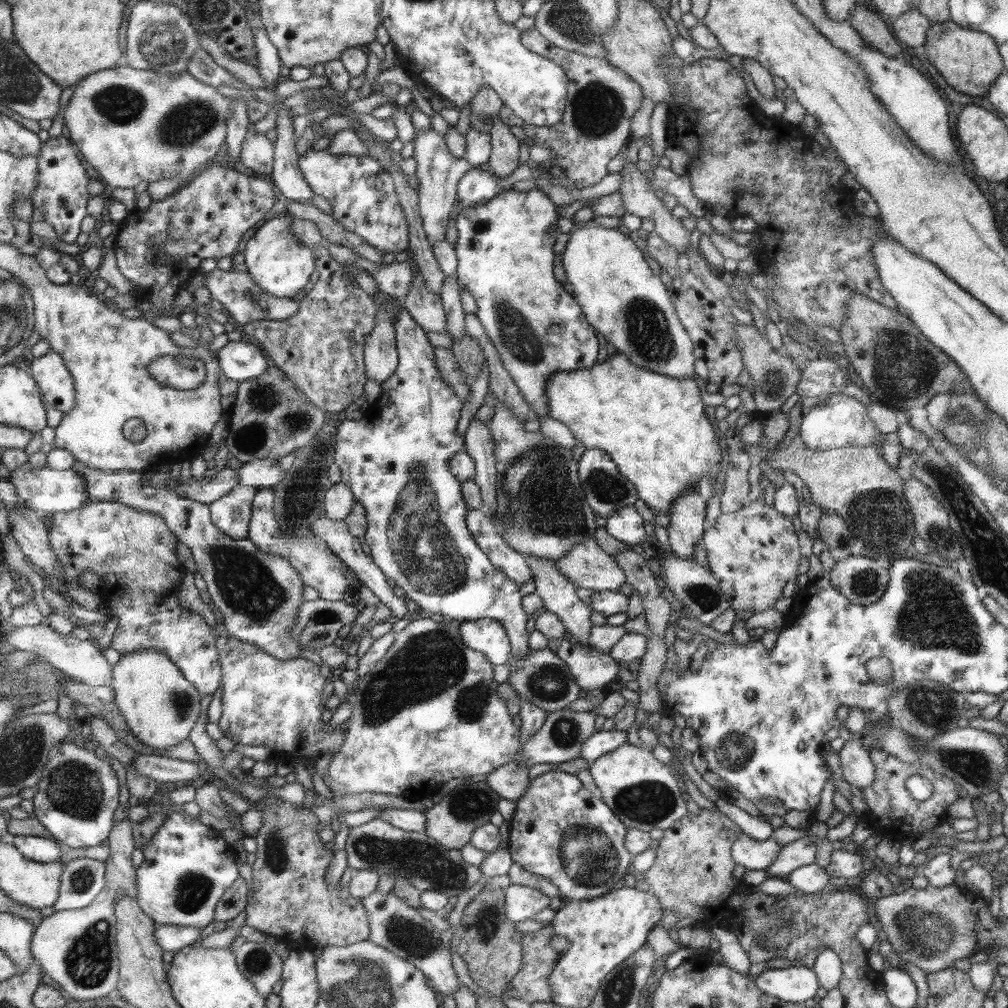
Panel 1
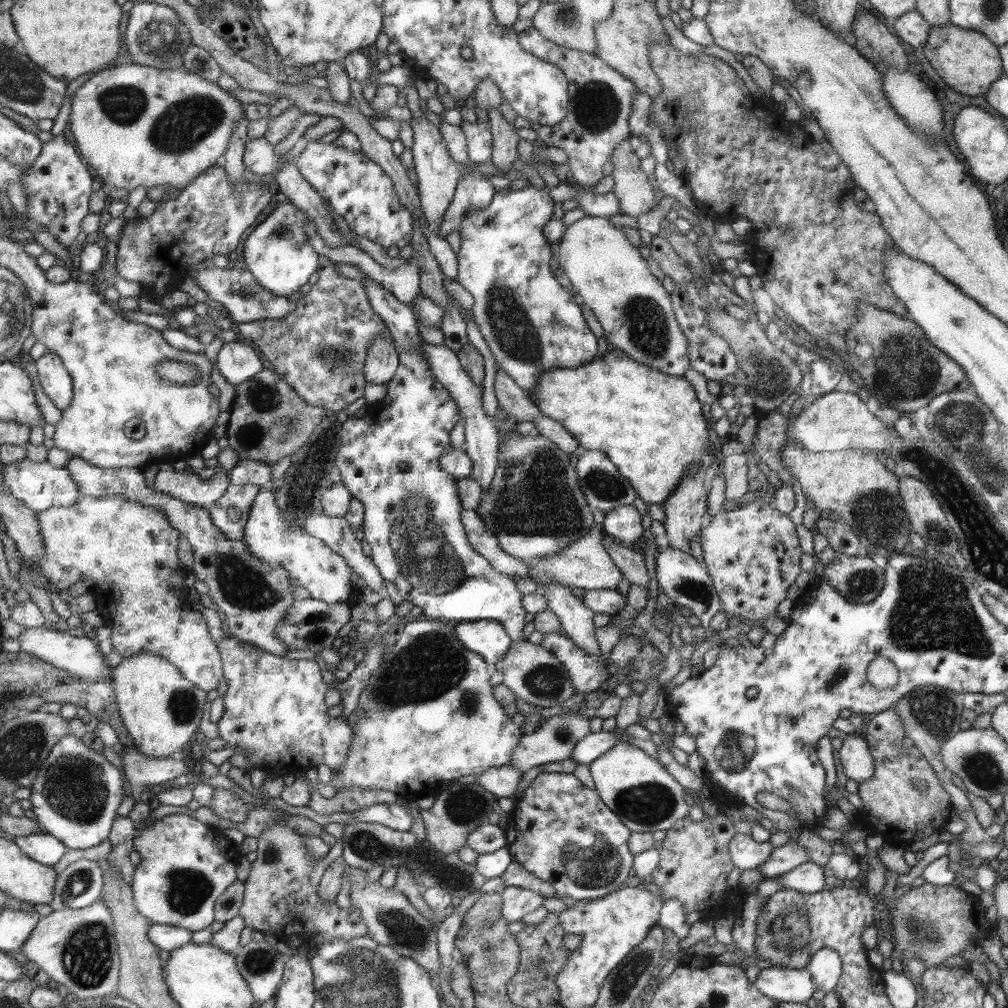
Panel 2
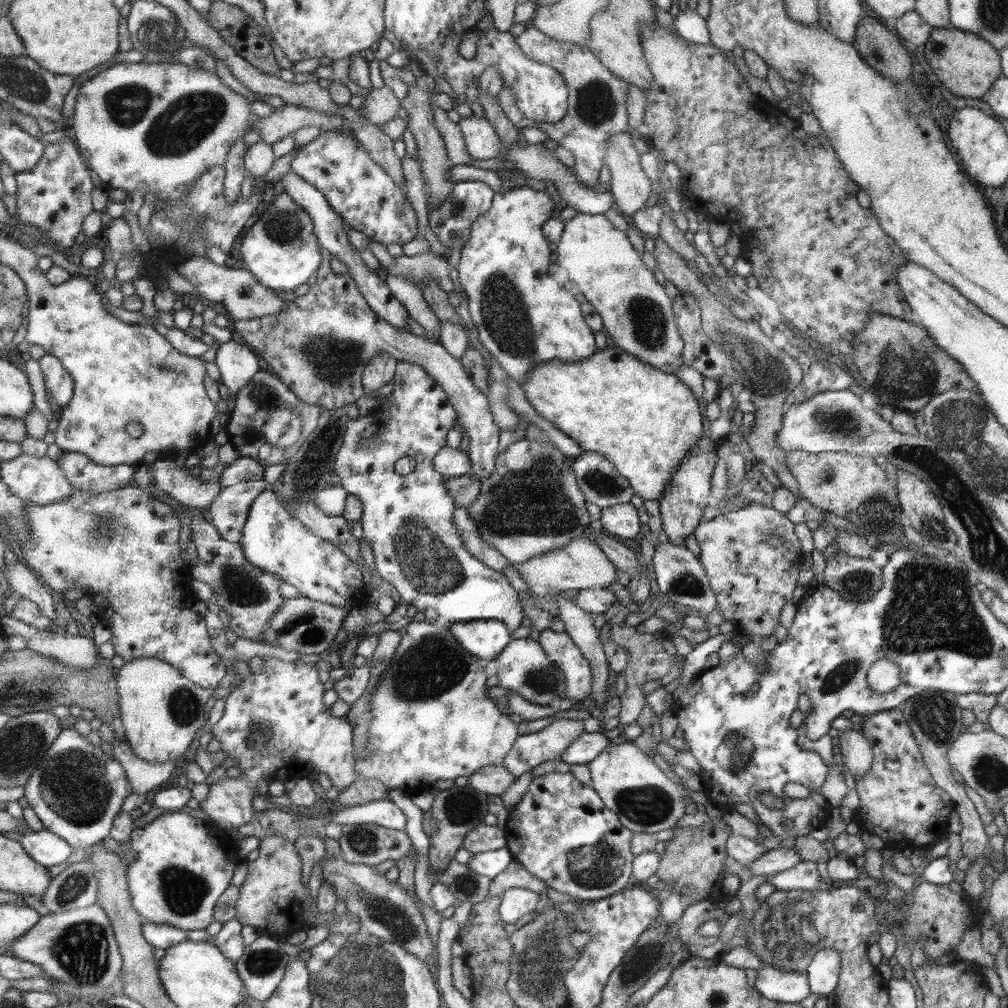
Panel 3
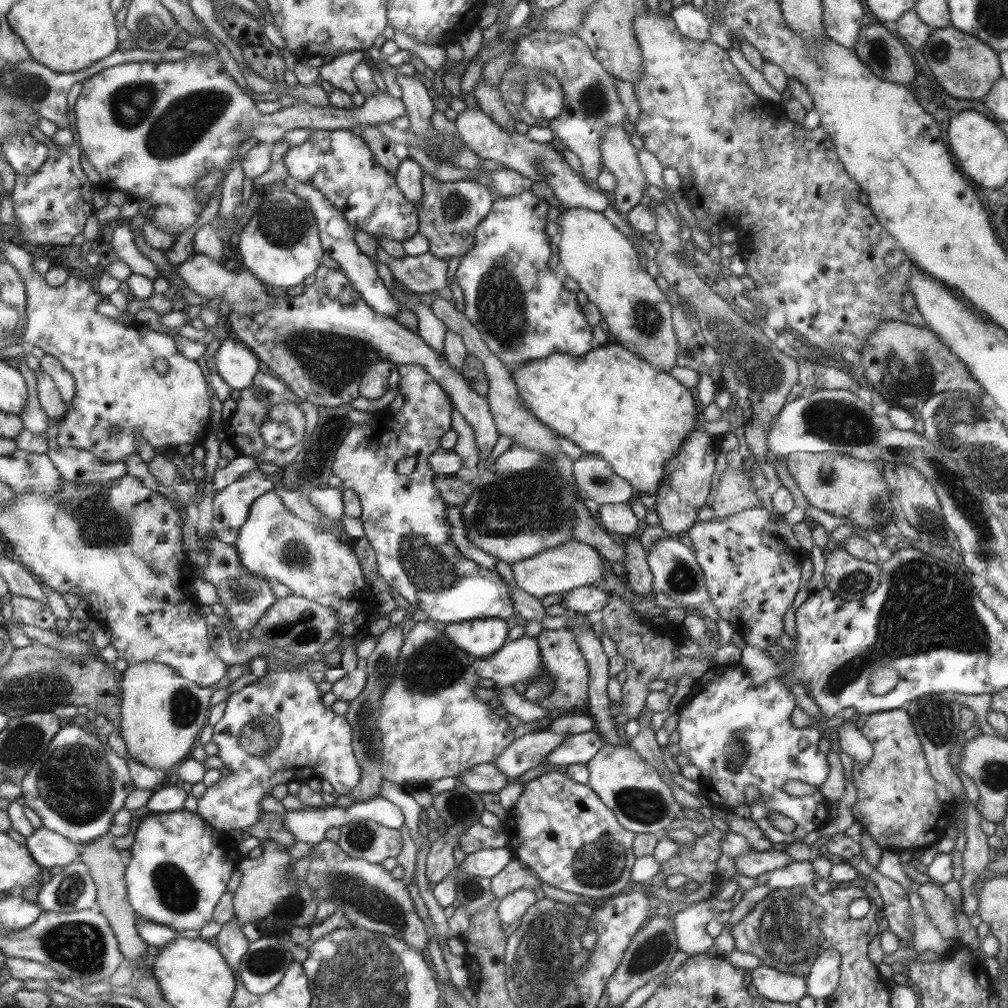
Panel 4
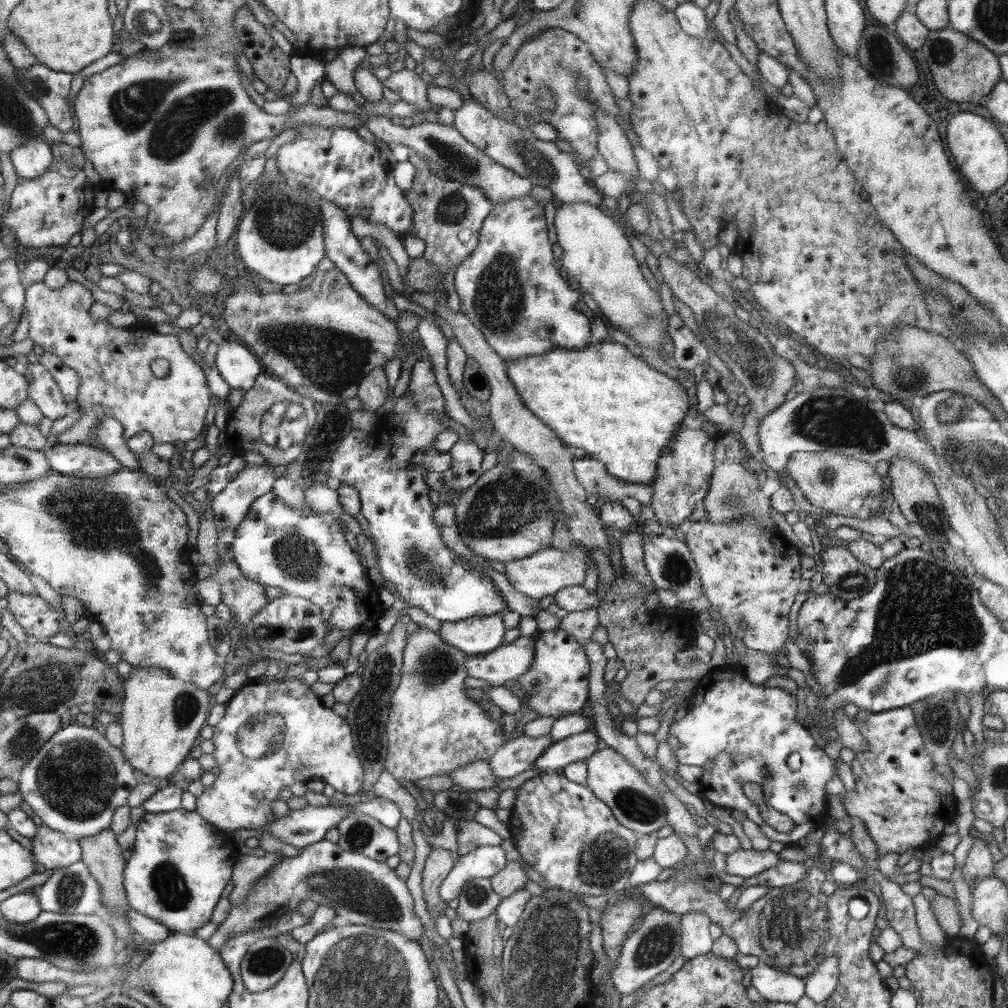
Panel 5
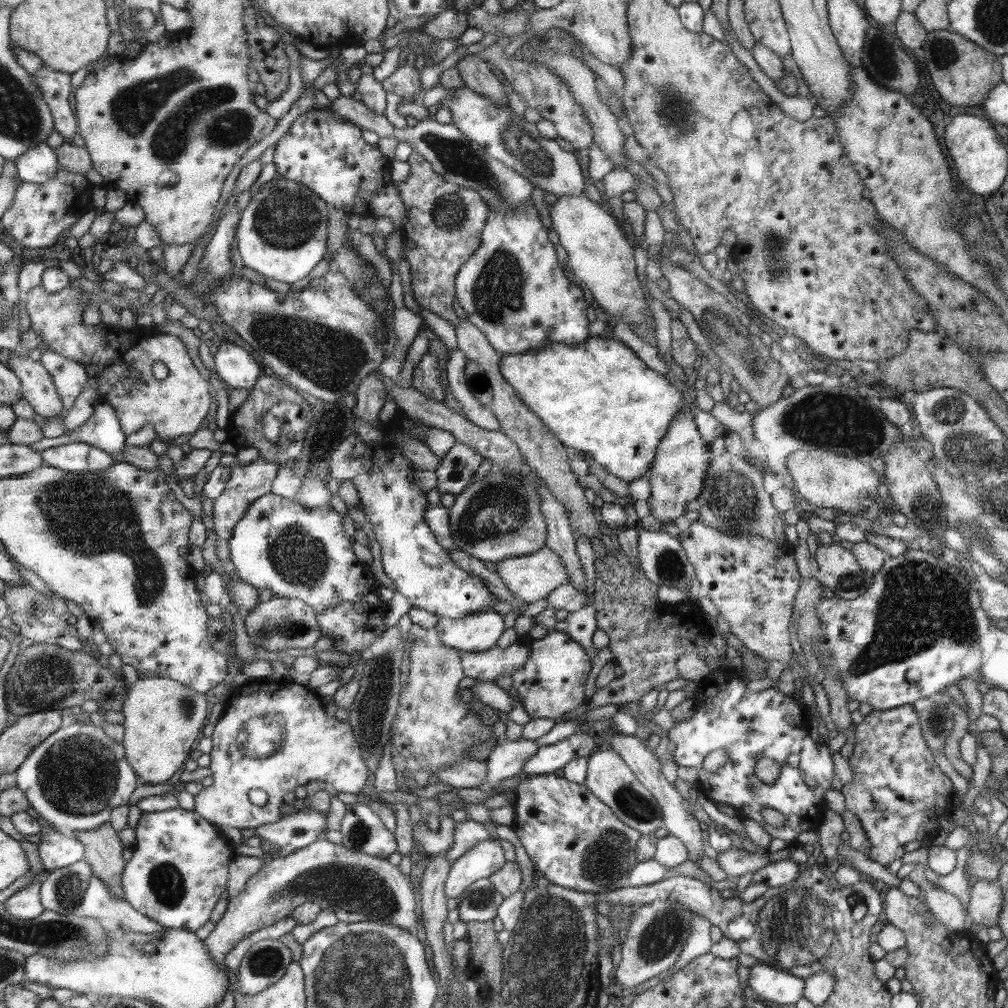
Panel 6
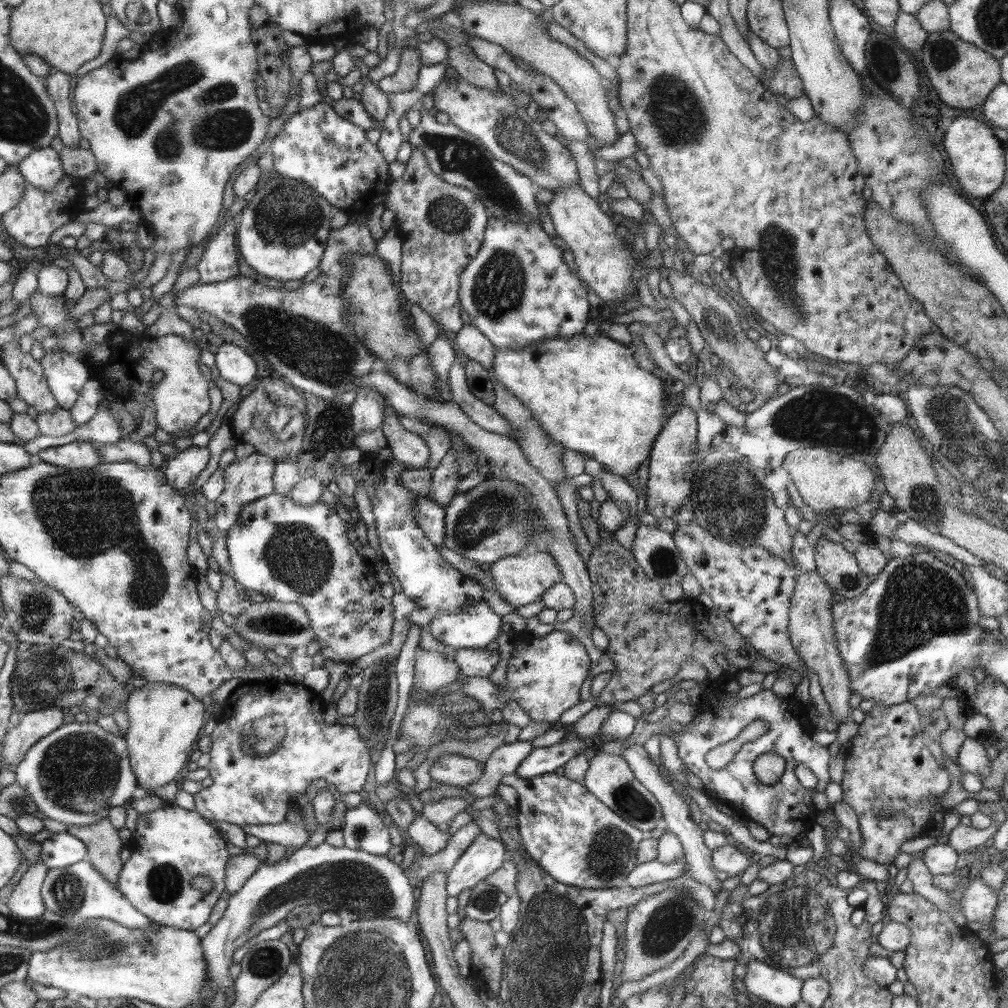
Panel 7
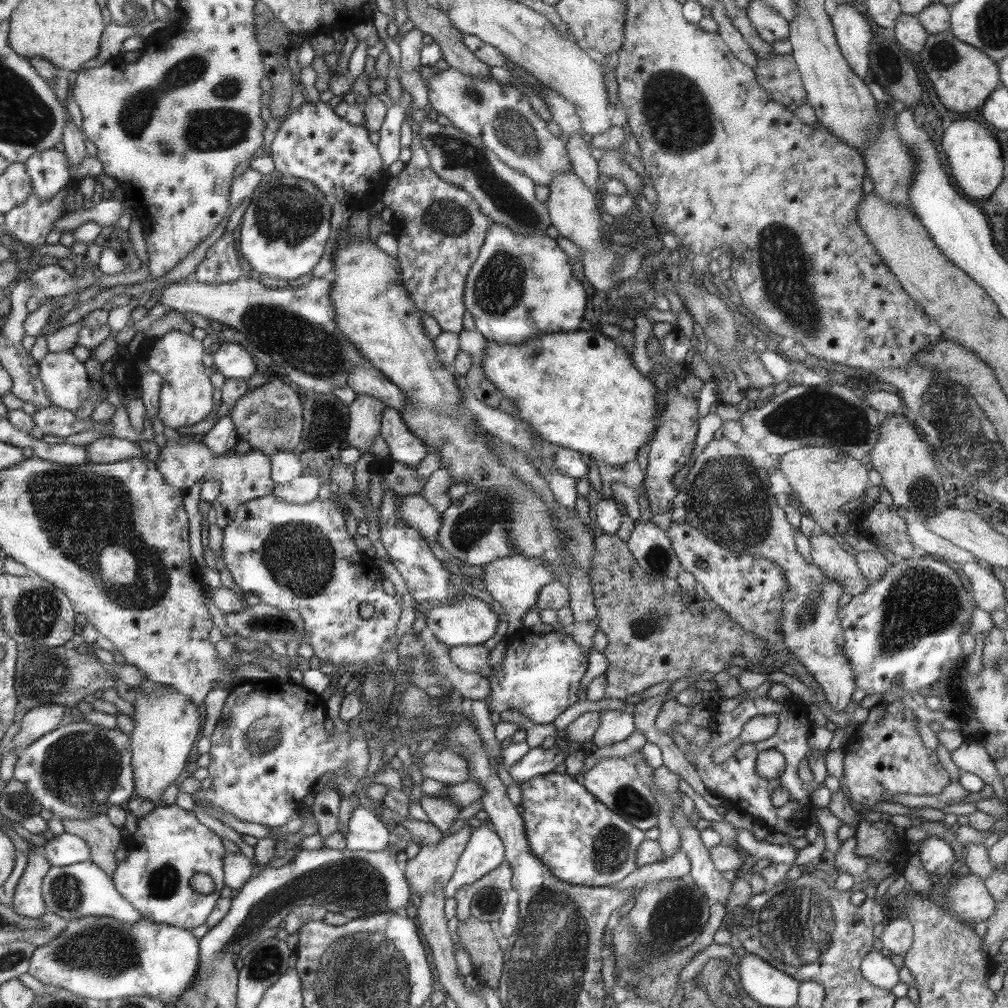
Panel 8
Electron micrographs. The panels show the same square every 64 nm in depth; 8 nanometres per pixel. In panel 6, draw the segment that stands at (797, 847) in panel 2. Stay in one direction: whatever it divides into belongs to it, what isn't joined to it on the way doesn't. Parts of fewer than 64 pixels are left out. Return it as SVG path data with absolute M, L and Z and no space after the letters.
M731 847L718 856L718 865L728 878L733 879L756 873L768 864L771 864L770 854L761 848L756 852L747 852L745 849L739 850Z

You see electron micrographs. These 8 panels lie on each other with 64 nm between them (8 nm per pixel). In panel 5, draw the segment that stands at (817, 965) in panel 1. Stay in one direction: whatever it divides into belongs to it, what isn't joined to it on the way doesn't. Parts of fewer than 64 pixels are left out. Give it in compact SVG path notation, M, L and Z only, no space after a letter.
M838 956L826 957L814 973L802 979L805 983L805 996L812 998L816 1004L828 1001L840 986L839 970Z

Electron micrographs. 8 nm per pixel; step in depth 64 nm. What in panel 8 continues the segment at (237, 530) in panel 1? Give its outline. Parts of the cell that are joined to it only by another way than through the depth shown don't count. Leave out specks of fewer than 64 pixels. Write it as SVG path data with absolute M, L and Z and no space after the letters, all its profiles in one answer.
M167 440L165 448L161 448L156 460L156 466L162 472L163 477L172 486L181 489L189 489L197 482L203 480L218 481L220 494L212 504L217 513L217 524L224 529L234 521L235 515L241 505L246 502L272 494L275 490L275 481L271 477L271 457L262 451L250 451L247 454L232 454L222 456L214 455L202 442L191 440L188 444L177 444Z

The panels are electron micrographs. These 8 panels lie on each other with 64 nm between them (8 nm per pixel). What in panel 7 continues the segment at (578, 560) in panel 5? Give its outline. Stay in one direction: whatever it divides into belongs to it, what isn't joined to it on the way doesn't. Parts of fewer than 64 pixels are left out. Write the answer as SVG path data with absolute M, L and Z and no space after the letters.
M526 548L514 556L493 562L488 573L494 579L496 592L512 606L514 612L521 606L540 601L546 590L561 582L560 569L554 557L547 551L536 548Z

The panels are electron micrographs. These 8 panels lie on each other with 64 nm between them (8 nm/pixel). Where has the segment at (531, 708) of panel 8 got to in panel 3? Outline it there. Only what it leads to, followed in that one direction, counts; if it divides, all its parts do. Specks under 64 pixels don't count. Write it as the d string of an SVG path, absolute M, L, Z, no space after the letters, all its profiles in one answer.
M542 630L537 642L556 670L560 669L566 675L566 692L560 698L574 698L574 704L580 704L592 693L592 666L588 658L584 657L566 631Z

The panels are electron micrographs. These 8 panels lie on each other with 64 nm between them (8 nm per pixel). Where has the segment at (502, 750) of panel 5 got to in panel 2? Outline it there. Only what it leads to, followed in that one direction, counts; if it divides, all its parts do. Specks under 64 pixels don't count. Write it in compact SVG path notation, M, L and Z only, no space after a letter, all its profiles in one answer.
M558 710L556 715L547 719L542 727L533 733L525 734L524 738L520 738L520 742L514 748L514 752L512 752L512 762L509 764L516 767L523 774L530 768L534 768L534 766L553 764L561 760L570 759L576 744L587 734L591 733L590 720L590 717L568 715L567 712Z

